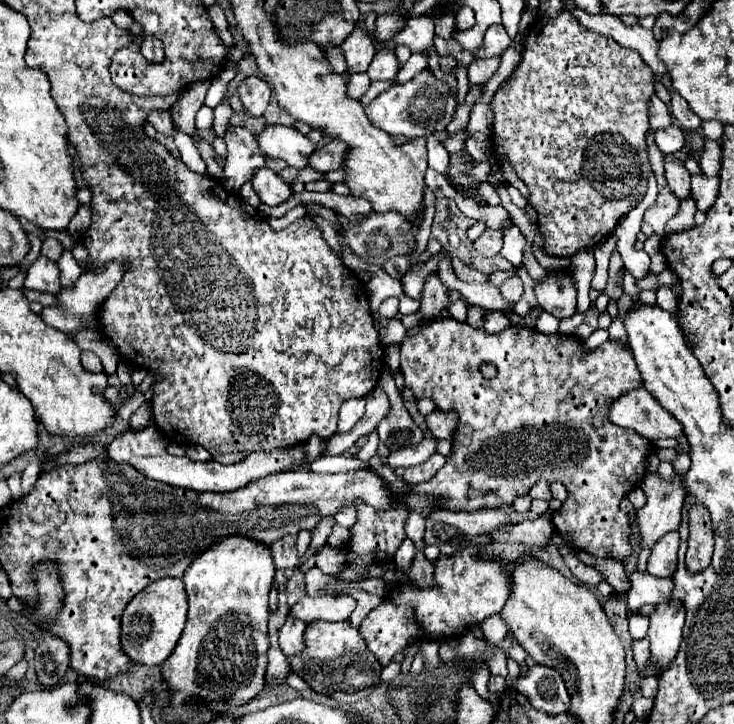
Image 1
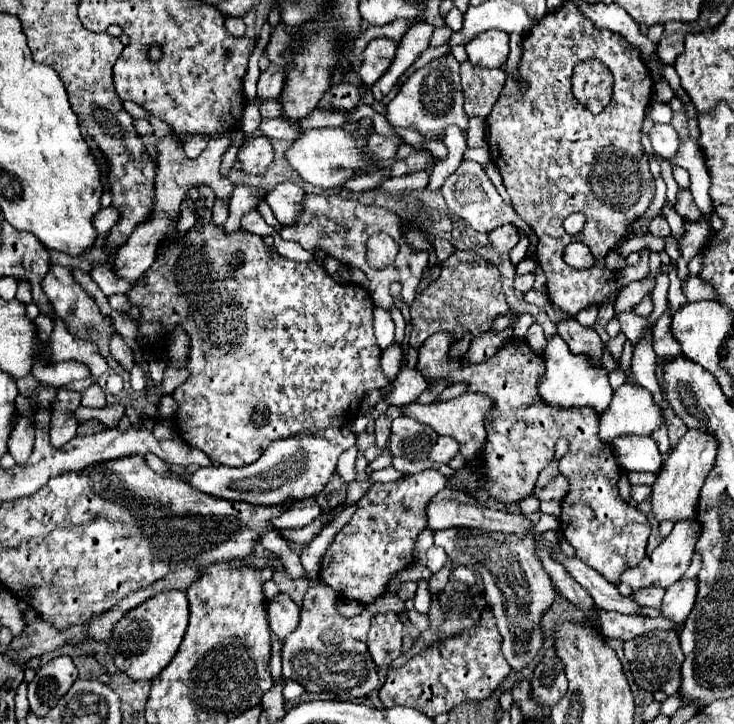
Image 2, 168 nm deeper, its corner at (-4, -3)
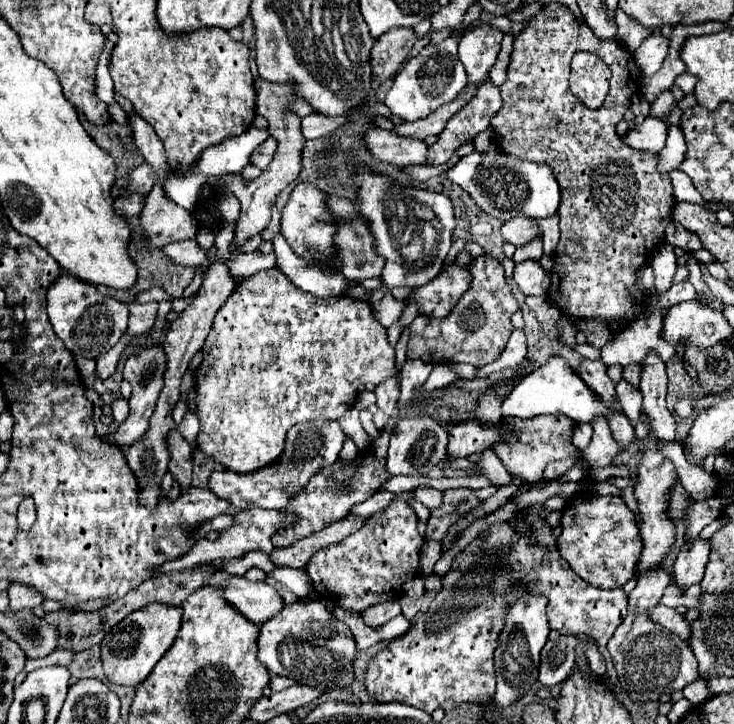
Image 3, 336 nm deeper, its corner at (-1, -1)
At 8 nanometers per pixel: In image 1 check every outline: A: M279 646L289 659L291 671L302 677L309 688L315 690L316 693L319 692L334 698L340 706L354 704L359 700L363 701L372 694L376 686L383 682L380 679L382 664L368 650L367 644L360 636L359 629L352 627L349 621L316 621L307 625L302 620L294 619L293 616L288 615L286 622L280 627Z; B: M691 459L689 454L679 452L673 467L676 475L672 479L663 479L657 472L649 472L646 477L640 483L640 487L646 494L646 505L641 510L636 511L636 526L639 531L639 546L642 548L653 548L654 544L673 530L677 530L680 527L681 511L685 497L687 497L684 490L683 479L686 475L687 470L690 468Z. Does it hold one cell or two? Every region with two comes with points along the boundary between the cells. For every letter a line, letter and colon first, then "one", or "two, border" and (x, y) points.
A: two, border (307, 625), (303, 632), (304, 649), (289, 659)
B: one

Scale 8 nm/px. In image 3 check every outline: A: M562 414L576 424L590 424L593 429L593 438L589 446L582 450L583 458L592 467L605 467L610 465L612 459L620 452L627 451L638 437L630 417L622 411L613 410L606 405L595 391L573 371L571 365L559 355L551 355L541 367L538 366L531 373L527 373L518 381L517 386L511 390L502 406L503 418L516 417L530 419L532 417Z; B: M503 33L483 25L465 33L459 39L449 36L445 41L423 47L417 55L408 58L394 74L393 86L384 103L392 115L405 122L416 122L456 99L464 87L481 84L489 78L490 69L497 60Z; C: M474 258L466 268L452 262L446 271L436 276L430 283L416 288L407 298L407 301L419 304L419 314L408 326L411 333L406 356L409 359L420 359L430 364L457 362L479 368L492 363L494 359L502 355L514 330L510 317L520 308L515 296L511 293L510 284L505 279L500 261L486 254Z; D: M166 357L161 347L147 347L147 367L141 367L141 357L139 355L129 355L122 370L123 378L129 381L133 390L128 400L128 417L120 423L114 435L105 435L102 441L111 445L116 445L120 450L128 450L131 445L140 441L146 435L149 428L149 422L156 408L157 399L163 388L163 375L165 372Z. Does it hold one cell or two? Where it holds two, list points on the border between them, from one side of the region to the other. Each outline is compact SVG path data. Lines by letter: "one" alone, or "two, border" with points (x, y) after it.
A: two, border (590, 424), (597, 417), (602, 417), (620, 451)
B: two, border (459, 40), (457, 44), (458, 59), (465, 69), (466, 83), (468, 85)
C: two, border (466, 268), (469, 273), (469, 286), (448, 313), (441, 317), (419, 314)
D: one

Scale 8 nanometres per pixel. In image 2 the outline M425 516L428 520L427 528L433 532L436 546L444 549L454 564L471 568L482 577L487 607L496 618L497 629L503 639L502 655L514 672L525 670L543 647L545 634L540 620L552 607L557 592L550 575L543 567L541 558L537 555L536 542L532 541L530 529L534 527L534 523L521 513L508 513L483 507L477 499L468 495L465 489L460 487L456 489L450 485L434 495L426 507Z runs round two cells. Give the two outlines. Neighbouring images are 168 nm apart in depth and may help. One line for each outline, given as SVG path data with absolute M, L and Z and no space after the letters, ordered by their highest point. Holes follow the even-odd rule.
M450 485L444 487L442 491L436 493L428 503L425 510L425 516L428 520L428 529L432 532L448 528L469 528L481 529L492 532L511 533L525 537L534 527L534 523L527 519L523 514L514 512L489 509L478 503L472 495L468 495L465 489L453 488Z
M448 528L434 531L433 541L454 564L471 568L482 577L487 607L496 618L503 639L502 655L514 672L525 670L543 647L545 634L540 620L552 607L557 592L537 555L532 533L521 537L481 529Z

